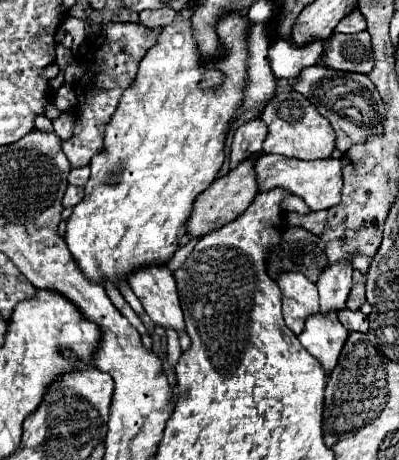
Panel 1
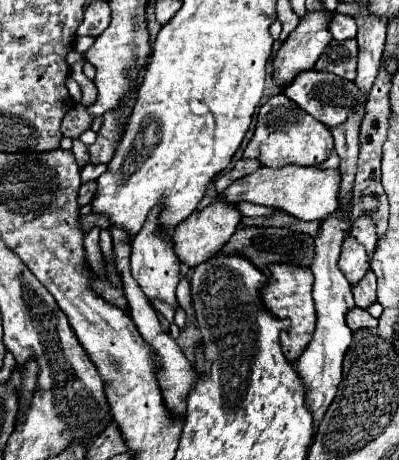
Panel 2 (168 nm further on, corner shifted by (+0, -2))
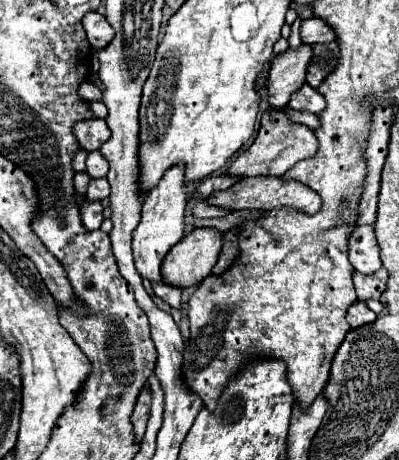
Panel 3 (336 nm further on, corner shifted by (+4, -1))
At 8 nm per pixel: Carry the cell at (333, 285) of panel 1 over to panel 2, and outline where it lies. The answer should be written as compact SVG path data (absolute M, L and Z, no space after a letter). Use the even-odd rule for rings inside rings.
M353 236L345 238L345 244L341 246L341 256L337 260L337 266L341 266L341 272L345 274L345 278L349 280L351 286L357 284L365 276L365 272L369 270L365 248L361 244L357 244L357 240Z

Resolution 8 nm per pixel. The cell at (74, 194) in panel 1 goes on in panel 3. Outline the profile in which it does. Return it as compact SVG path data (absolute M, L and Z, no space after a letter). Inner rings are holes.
M105 177L91 179L89 191L87 191L87 201L103 201L109 197L109 193L111 193L111 187L109 187L109 181Z

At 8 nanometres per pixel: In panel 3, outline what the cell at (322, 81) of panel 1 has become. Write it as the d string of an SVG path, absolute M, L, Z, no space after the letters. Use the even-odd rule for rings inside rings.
M305 83L299 91L295 91L291 95L289 107L297 109L297 111L309 111L309 113L317 115L325 107L325 99L317 93L317 89L313 89L311 85Z

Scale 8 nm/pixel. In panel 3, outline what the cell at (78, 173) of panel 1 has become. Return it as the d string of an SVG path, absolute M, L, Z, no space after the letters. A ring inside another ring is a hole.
M91 151L87 155L87 173L89 177L105 177L109 171L109 163L105 163L105 157L99 151Z

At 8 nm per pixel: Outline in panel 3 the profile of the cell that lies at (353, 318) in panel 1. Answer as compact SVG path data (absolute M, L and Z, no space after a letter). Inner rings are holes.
M357 301L349 307L347 311L347 323L355 329L355 327L361 327L361 325L367 325L367 323L373 323L377 319L377 315L363 303L363 301Z

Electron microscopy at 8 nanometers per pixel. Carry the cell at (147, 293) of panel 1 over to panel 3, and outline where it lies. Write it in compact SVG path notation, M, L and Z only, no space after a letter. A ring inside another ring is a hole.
M173 165L173 167L169 167L169 171L165 171L161 181L147 193L145 205L141 211L141 221L139 221L137 229L133 231L135 267L143 279L161 281L161 261L177 245L177 241L183 237L185 207L187 207L185 167Z

